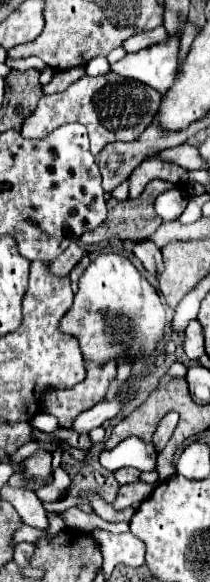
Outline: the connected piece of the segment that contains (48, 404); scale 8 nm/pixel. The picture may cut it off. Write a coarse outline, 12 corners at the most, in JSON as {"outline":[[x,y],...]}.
{"outline":[[86,361],[86,379],[70,391],[52,391],[44,413],[60,427],[96,405],[116,375],[116,363]]}

